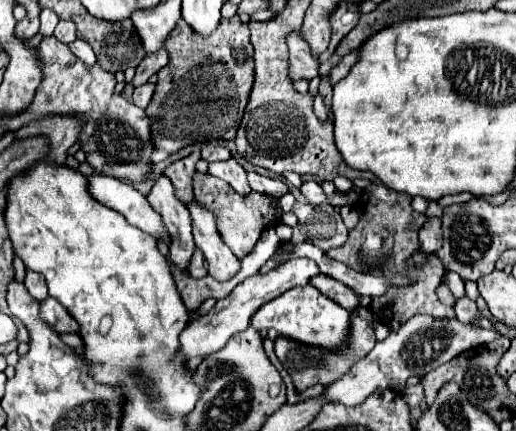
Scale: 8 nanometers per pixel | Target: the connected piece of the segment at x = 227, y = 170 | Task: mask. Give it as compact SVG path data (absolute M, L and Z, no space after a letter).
M234 157L228 159L228 161L222 161L222 163L210 163L208 165L208 175L224 179L240 195L248 195L250 193L246 171L244 171L244 167Z

